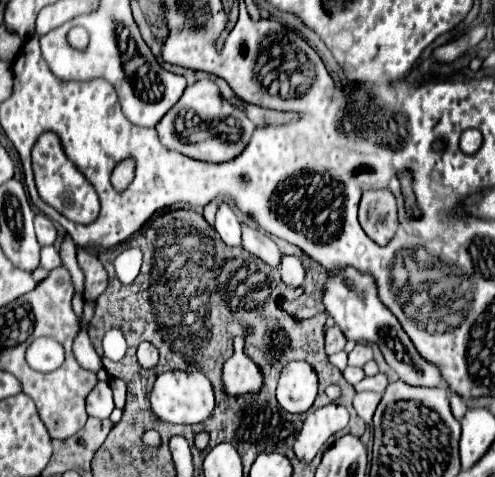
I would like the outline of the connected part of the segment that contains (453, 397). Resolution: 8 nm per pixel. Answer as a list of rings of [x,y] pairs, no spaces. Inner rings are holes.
[[[448,388],[448,394],[450,394],[450,406],[452,406],[452,414],[460,420],[462,416],[464,416],[464,412],[466,412],[466,402],[464,402],[464,398],[462,396],[458,396],[456,392],[450,392],[450,388]]]

